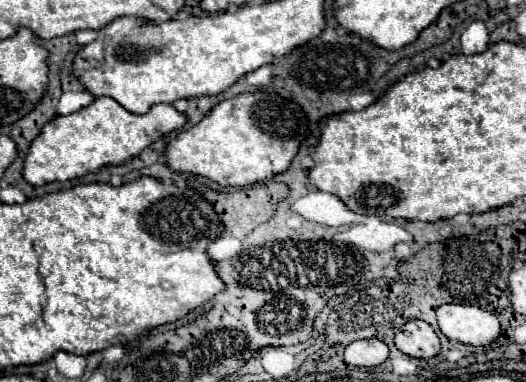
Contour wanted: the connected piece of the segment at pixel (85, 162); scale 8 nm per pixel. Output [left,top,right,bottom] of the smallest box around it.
[22,96,184,186]

